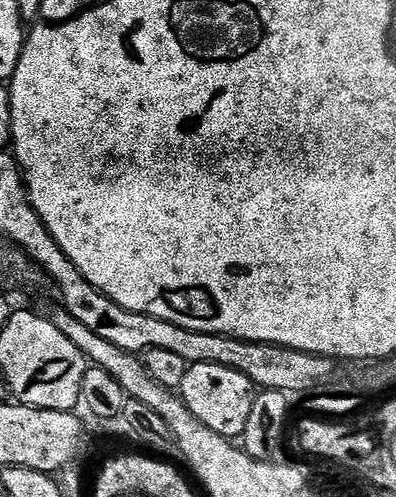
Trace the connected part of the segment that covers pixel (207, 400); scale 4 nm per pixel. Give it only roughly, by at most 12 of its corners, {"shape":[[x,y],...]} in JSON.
{"shape":[[190,365],[177,391],[209,430],[242,437],[257,395],[237,370]]}

